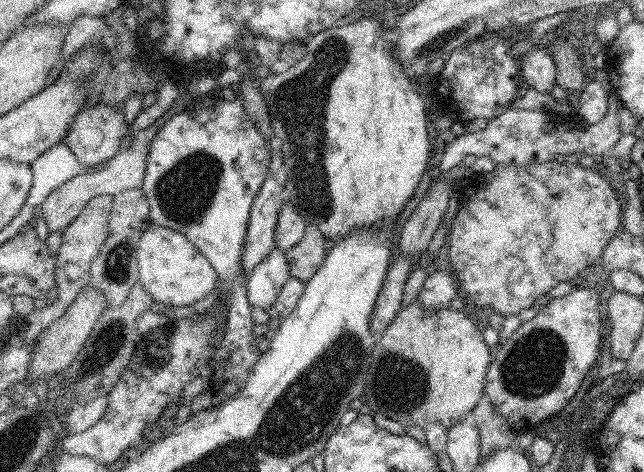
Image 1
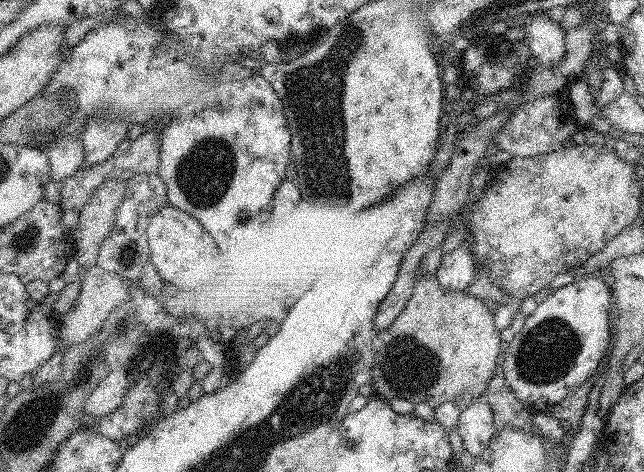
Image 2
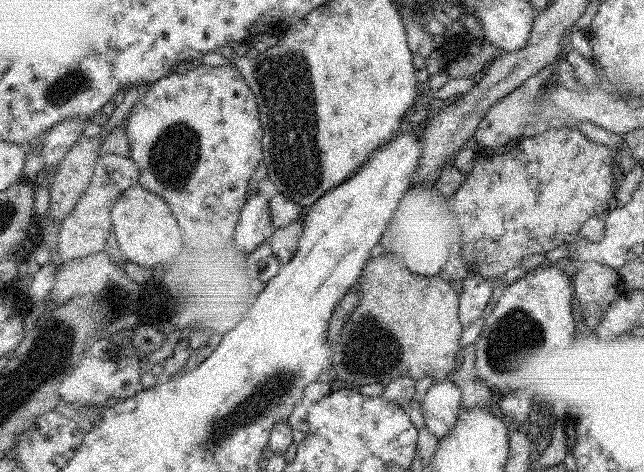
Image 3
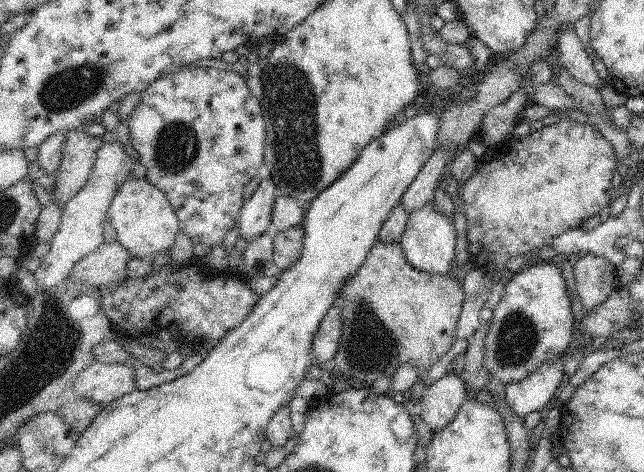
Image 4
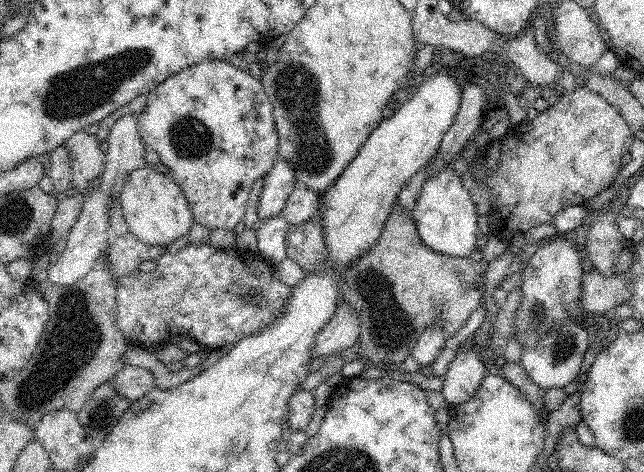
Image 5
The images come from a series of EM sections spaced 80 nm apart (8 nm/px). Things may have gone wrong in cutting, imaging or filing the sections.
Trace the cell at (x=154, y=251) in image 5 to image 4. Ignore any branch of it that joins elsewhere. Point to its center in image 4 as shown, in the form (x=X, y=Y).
(x=105, y=267)

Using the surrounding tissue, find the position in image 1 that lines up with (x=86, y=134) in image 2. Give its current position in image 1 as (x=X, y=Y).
(x=71, y=148)

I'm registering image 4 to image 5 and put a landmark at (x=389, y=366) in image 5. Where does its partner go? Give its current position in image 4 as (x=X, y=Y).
(x=368, y=379)

